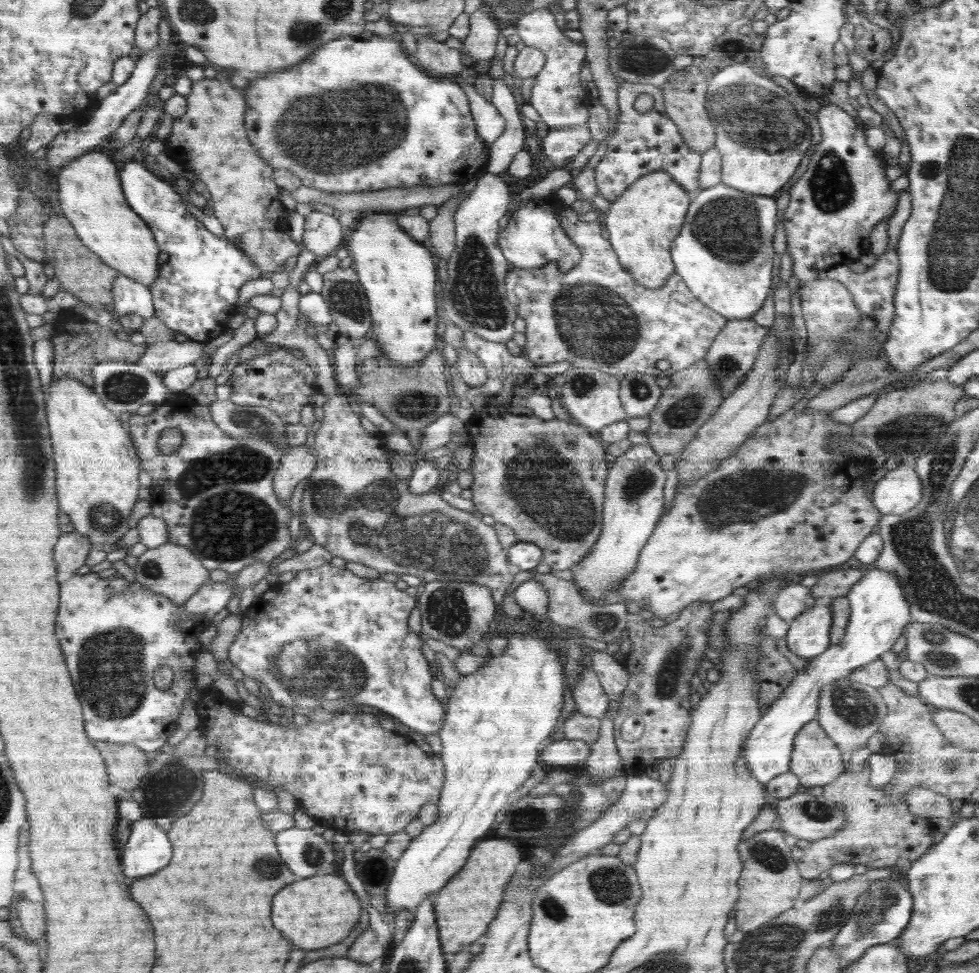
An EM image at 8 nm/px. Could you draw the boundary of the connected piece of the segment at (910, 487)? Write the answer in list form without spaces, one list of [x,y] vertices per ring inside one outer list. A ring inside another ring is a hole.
[[[901,464],[876,481],[872,495],[872,504],[882,515],[903,515],[922,498],[921,480],[914,468]]]

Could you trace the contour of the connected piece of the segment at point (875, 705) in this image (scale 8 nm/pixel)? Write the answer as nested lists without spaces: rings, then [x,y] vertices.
[[[849,676],[841,678],[819,692],[818,714],[815,718],[828,738],[844,752],[854,752],[867,746],[870,736],[874,736],[887,716],[888,707],[882,695],[872,686],[856,684]]]

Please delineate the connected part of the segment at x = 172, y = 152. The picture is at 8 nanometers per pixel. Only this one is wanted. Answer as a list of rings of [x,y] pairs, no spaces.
[[[217,71],[217,75],[214,77],[206,77],[205,79],[202,79],[201,81],[197,81],[196,83],[193,83],[191,89],[192,90],[191,90],[190,94],[188,96],[186,96],[186,100],[187,100],[186,112],[184,112],[182,114],[182,117],[178,117],[178,119],[173,120],[172,133],[170,134],[170,137],[168,138],[168,140],[165,141],[165,150],[164,151],[167,154],[169,154],[179,165],[183,166],[183,168],[185,170],[193,172],[196,175],[196,177],[198,178],[198,180],[201,180],[202,182],[204,182],[204,184],[206,184],[206,188],[208,188],[208,192],[210,192],[210,194],[211,194],[211,200],[213,200],[213,202],[214,202],[214,205],[211,207],[212,213],[214,214],[214,216],[216,216],[216,218],[218,218],[218,220],[223,225],[223,229],[224,229],[223,236],[226,237],[227,239],[229,239],[229,241],[231,243],[235,243],[243,252],[245,252],[246,256],[248,256],[249,259],[257,267],[261,268],[263,274],[266,273],[267,275],[269,275],[269,274],[273,273],[274,271],[278,270],[278,268],[280,268],[280,266],[286,264],[286,260],[288,260],[288,258],[290,258],[290,256],[296,257],[298,255],[298,250],[300,250],[300,248],[298,248],[299,244],[296,244],[296,242],[294,242],[292,240],[292,237],[290,236],[290,234],[288,234],[288,232],[290,232],[290,228],[288,228],[288,218],[286,218],[286,214],[288,214],[288,212],[286,212],[286,208],[284,208],[284,206],[282,206],[282,204],[280,204],[280,200],[278,200],[278,186],[276,186],[276,184],[274,184],[274,182],[272,182],[272,178],[270,178],[270,176],[272,176],[272,172],[274,172],[273,165],[270,165],[270,163],[266,162],[266,159],[261,156],[260,151],[257,149],[257,147],[253,143],[251,143],[249,141],[249,138],[246,135],[246,131],[244,129],[244,126],[245,126],[245,113],[244,112],[246,112],[245,90],[241,89],[241,88],[236,88],[236,86],[234,86],[229,81],[228,76],[218,76],[218,71]]]

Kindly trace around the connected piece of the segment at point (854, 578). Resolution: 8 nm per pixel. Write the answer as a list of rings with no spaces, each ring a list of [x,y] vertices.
[[[850,567],[836,569],[818,578],[818,582],[811,588],[814,598],[844,597],[848,591],[862,578],[864,567]]]

